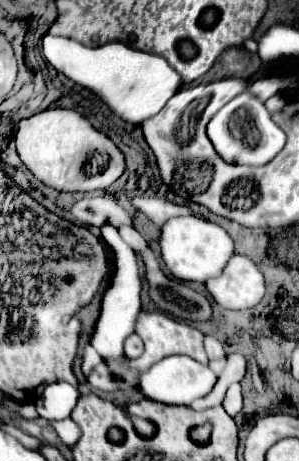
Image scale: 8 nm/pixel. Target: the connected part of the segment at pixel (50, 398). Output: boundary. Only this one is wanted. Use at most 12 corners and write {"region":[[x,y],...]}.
{"region":[[65,381],[48,385],[34,402],[47,420],[68,418],[78,391]]}

